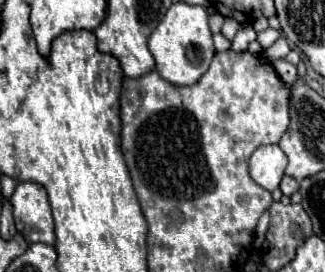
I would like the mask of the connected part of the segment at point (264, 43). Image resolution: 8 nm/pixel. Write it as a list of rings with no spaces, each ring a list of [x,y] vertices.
[[[267,28],[267,30],[263,30],[263,32],[259,32],[257,34],[257,42],[261,44],[261,48],[265,50],[265,48],[269,48],[277,38],[279,38],[281,34],[277,32],[277,30],[273,30],[273,28]]]

